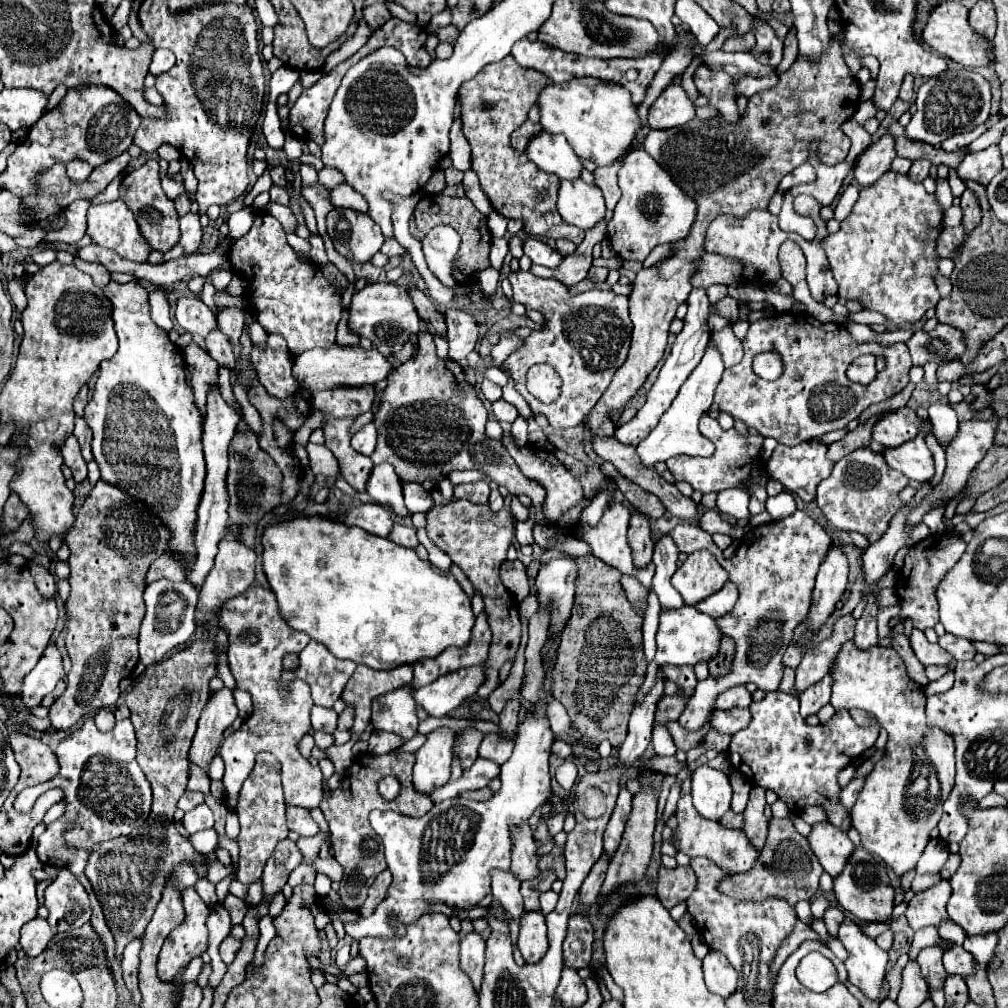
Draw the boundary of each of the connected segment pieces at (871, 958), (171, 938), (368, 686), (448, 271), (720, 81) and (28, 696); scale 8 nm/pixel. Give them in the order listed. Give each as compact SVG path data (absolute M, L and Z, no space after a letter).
M846 919L840 925L838 939L848 951L848 959L844 961L848 971L848 981L856 987L860 987L866 997L878 999L882 979L886 975L886 963L888 955L884 949L876 945L872 937L868 937L858 923L852 919Z
M186 889L182 893L182 905L186 917L166 937L158 957L158 977L162 981L172 981L174 975L186 967L192 957L200 955L208 947L208 931L204 925L208 907L194 889Z
M358 665L350 677L342 699L356 705L356 719L352 725L352 743L358 741L358 735L364 731L370 721L370 703L374 697L394 691L406 683L412 683L412 667L396 667L394 671L370 671L370 667Z
M438 225L422 239L422 249L430 271L440 279L440 283L448 289L460 287L460 283L452 275L454 259L460 249L458 231L454 231L454 227Z
M700 63L694 71L694 83L698 91L706 95L708 105L718 111L720 119L724 119L726 123L738 123L742 115L738 113L738 93L734 91L734 79L730 75L726 75L724 71L708 69L708 65Z
M50 641L50 645L46 647L42 659L38 661L38 665L26 675L24 689L22 689L22 699L18 699L16 707L18 709L38 707L42 703L42 699L50 691L54 691L60 677L64 677L62 655L60 655L56 643Z

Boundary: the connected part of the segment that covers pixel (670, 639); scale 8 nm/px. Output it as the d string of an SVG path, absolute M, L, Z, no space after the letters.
M682 605L678 611L660 611L660 627L656 633L658 651L656 651L654 660L647 667L646 677L637 693L635 706L643 701L651 687L656 683L658 665L662 665L662 663L696 665L702 659L712 659L718 653L720 637L722 637L722 633L718 631L716 621L710 615L698 611L696 607Z

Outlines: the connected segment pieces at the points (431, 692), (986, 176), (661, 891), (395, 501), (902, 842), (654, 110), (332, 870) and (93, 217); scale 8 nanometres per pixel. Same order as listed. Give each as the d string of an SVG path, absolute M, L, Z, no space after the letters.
M468 667L438 677L434 683L414 691L414 699L430 717L444 717L464 699L470 699L484 681L484 667Z
M996 145L978 151L978 153L968 153L962 163L958 165L956 173L962 181L976 181L982 185L988 185L990 179L1000 173L1002 169L1002 159L1000 159L1000 149Z
M660 867L658 871L658 883L656 883L656 893L658 899L662 901L662 905L666 909L672 909L674 905L686 901L690 897L690 893L694 893L698 879L694 869L688 867Z
M380 463L370 471L370 479L366 481L366 493L376 503L390 507L396 515L408 515L402 499L400 479L390 463Z
M850 639L834 657L830 675L834 675L830 703L836 709L864 709L876 715L880 725L888 731L886 755L866 777L850 815L854 829L862 837L862 847L878 855L902 877L916 869L930 841L930 831L942 817L942 805L954 787L956 765L952 737L926 725L926 697L920 687L910 681L900 655L892 647L874 645L862 651L856 649Z
M670 85L650 107L648 123L652 129L680 127L694 119L694 105L682 85Z
M332 857L316 859L316 861L314 861L314 867L316 867L318 873L328 875L332 881L340 881L340 877L342 877L342 867L340 867Z
M122 199L92 205L88 209L88 233L92 243L112 249L128 261L144 263L150 253L132 211Z

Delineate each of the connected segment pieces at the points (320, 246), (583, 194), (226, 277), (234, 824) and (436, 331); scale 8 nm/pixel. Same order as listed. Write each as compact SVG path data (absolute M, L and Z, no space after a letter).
M312 235L310 245L312 245L312 249L310 249L310 259L312 259L316 265L320 265L320 267L328 265L328 255L326 255L326 251L324 251L324 243L322 243L322 241L316 241L316 235Z
M580 177L574 181L562 179L558 189L558 213L566 223L590 229L606 213L604 197L596 185L584 183Z
M218 267L218 269L212 269L208 277L210 277L212 285L214 285L218 291L222 291L222 289L230 283L230 279L232 279L232 271L226 269L226 267Z
M236 814L227 815L225 831L230 839L236 839L236 837L238 837L240 825Z
M412 281L408 285L410 297L414 299L414 307L420 315L420 319L424 319L428 323L428 329L432 335L446 335L446 325L444 325L444 315L434 307L434 303L430 301L428 295L424 295L424 291L420 291Z

